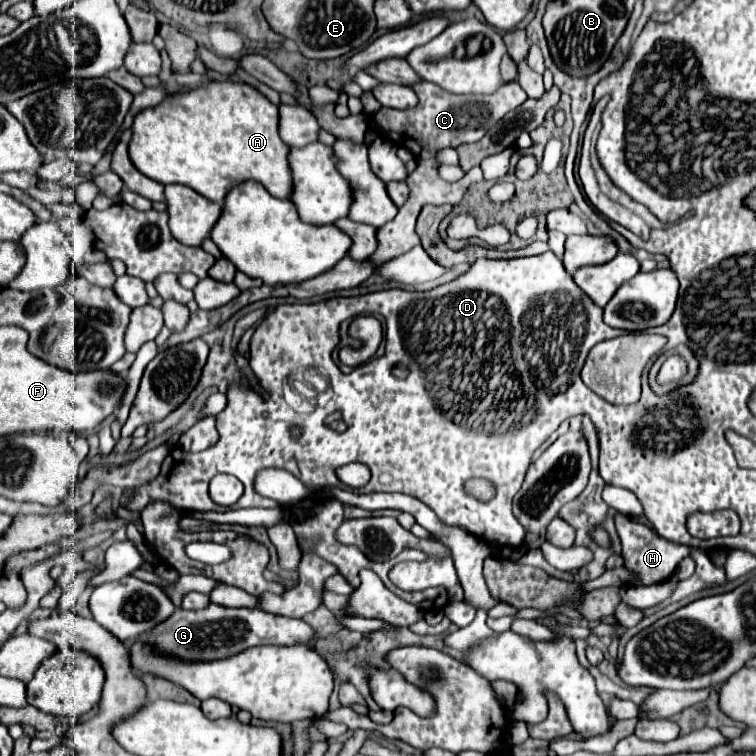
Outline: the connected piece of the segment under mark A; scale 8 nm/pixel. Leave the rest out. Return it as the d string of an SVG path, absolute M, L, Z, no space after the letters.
M209 82L205 88L171 96L155 108L141 110L133 120L129 156L145 176L161 184L191 186L201 196L219 204L225 202L231 188L247 180L263 184L279 200L289 200L293 194L289 146L279 136L279 108L245 82Z

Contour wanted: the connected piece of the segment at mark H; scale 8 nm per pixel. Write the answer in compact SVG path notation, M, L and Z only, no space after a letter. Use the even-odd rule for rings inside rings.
M619 514L619 516L615 518L615 524L617 524L617 534L619 534L619 538L621 538L621 544L623 544L623 560L625 560L625 566L641 578L643 586L665 582L669 576L675 574L677 564L679 564L685 556L689 556L689 548L687 548L687 546L669 542L669 540L657 536L655 532L651 532L645 524L641 524L641 522L635 520L635 518L629 518L629 516Z

